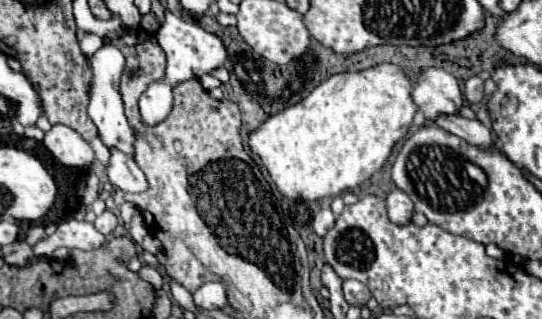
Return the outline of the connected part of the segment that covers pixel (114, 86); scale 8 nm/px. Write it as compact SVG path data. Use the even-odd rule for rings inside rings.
M104 44L98 52L92 54L90 64L92 64L92 70L94 70L94 86L92 86L90 104L88 104L88 116L96 124L98 136L104 142L106 148L120 148L120 152L124 152L126 156L134 156L134 132L128 126L128 120L124 116L122 98L120 98L120 92L118 92L120 74L122 74L122 68L124 68L124 56L118 48L114 48L110 44Z

